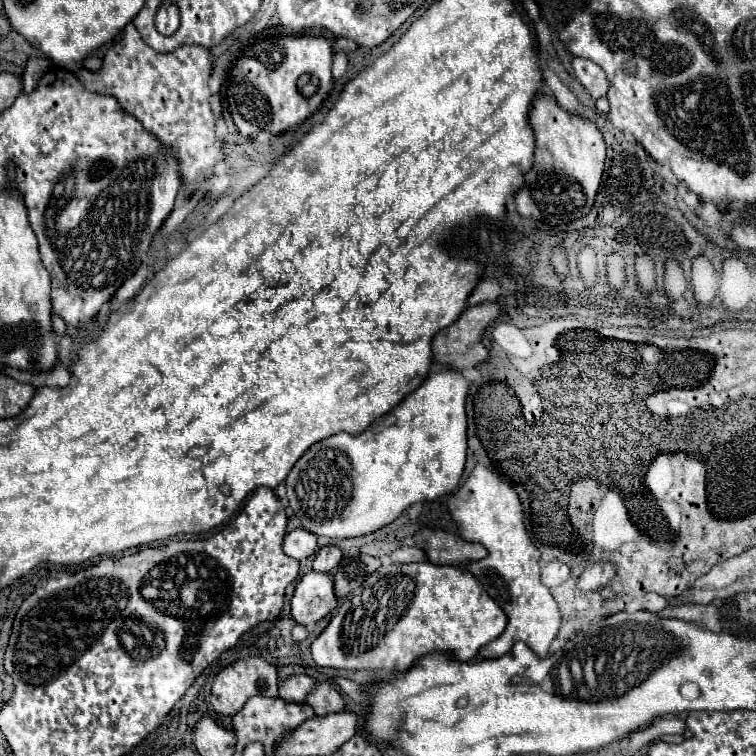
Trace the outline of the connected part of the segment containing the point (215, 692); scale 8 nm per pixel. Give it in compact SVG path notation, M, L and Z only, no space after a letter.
M247 657L247 659L231 663L229 667L217 673L213 687L211 687L211 705L219 715L233 717L235 713L243 709L249 697L255 697L255 695L277 697L277 689L279 689L279 679L277 679L275 667L267 663L263 657Z

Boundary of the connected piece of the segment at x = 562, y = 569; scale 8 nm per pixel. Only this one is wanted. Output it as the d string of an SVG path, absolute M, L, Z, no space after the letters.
M547 563L541 567L541 581L549 589L555 589L563 585L569 579L569 567L565 563Z

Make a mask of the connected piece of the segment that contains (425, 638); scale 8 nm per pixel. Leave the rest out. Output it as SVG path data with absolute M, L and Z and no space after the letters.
M385 563L365 583L351 591L331 617L329 625L311 643L313 659L319 667L337 669L375 669L375 671L407 671L419 657L433 651L453 651L459 661L477 659L481 647L497 639L507 627L503 609L483 591L469 571L451 565L423 563Z

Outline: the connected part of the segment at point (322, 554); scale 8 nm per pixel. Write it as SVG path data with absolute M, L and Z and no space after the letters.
M325 545L319 549L315 561L313 561L313 569L315 571L325 571L325 573L331 573L333 567L343 559L343 553L337 545Z

